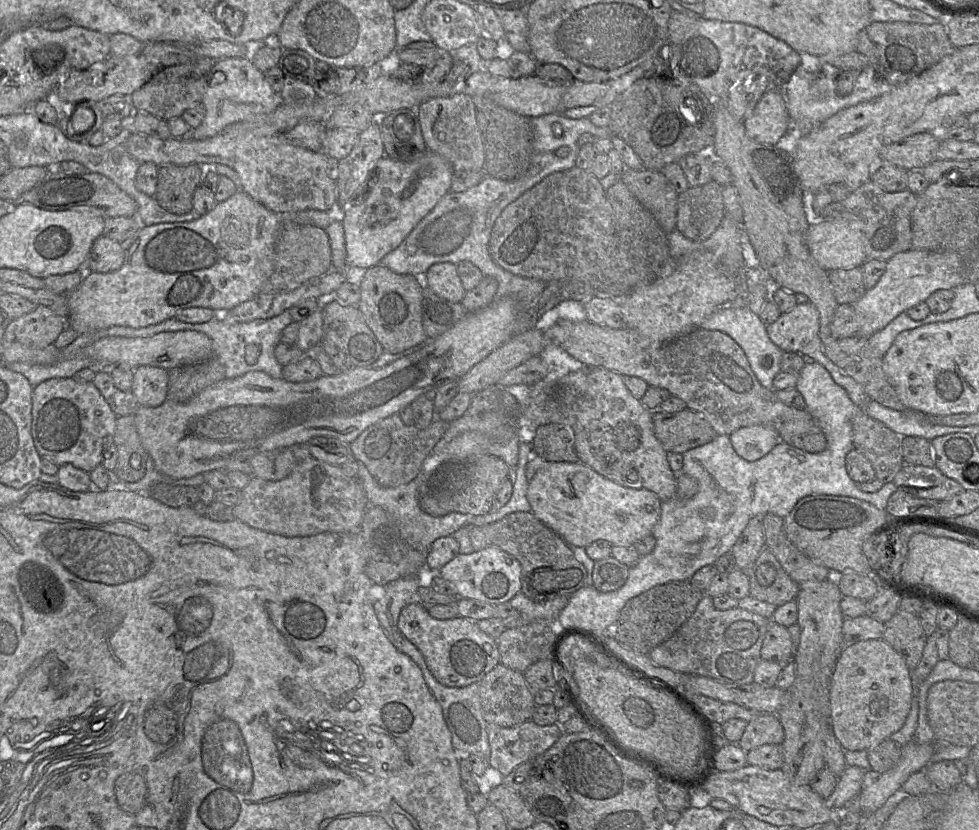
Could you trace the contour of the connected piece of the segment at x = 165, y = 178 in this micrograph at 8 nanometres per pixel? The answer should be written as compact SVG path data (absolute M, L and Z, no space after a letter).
M198 164L159 166L155 199L162 208L173 214L190 212L194 192L201 185L204 172Z

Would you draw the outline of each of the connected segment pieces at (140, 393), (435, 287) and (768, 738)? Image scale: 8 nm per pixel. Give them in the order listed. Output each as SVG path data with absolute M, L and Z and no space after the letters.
M139 366L134 369L131 392L139 405L157 407L168 399L168 381L169 370Z
M450 262L432 265L422 280L425 287L453 303L461 303L466 293L458 275L457 266Z
M756 714L738 742L738 745L748 752L766 744L781 745L784 741L783 726L777 714Z

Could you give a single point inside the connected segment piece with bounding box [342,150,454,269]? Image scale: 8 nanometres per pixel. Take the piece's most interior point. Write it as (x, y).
(400, 194)

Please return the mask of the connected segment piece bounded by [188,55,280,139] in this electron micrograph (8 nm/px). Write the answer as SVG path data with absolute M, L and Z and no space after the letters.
M229 57L218 59L211 68L208 85L203 95L202 105L205 117L188 137L206 139L220 133L227 126L270 114L280 105L280 94L276 94L249 57Z

